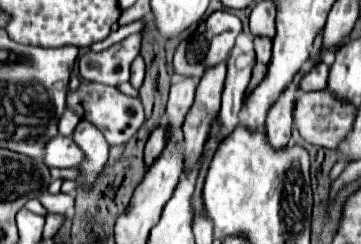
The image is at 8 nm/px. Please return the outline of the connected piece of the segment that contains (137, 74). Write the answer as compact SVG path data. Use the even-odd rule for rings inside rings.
M137 56L131 64L131 84L133 88L139 88L143 84L143 78L145 78L145 62L141 56Z

